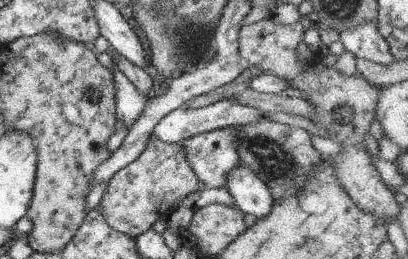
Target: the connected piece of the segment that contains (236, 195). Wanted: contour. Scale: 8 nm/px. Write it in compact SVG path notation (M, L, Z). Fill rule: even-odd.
M240 164L228 175L226 188L234 206L243 214L265 217L271 211L273 201L265 184Z

